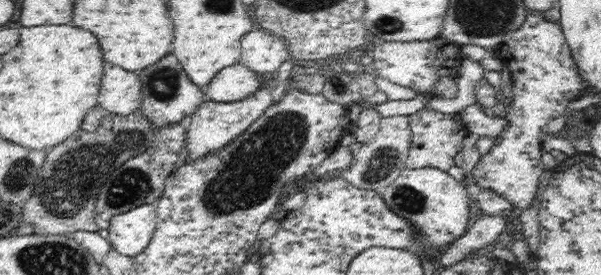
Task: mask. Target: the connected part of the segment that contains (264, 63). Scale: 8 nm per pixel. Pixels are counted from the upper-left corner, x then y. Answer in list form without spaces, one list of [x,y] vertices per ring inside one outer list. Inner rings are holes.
[[[257,27],[242,37],[241,48],[241,64],[259,75],[275,76],[281,64],[291,61],[284,40]]]

